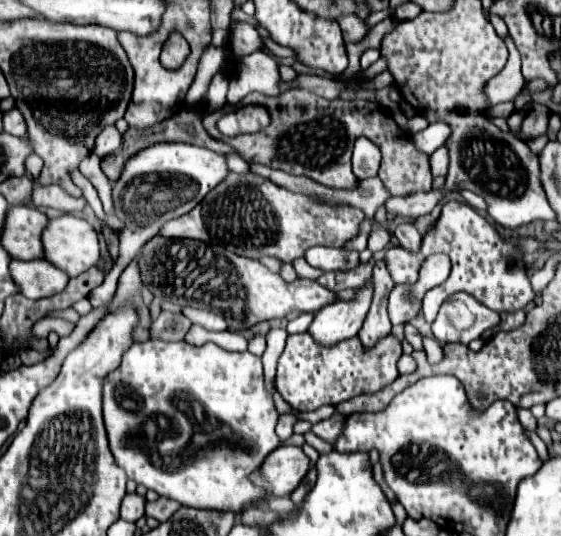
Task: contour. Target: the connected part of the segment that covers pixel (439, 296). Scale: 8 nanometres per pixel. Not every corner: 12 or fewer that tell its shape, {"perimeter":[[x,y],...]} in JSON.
{"perimeter":[[451,200],[417,254],[385,254],[397,284],[445,252],[451,276],[423,314],[465,290],[495,312],[529,300],[525,254],[469,204]]}

